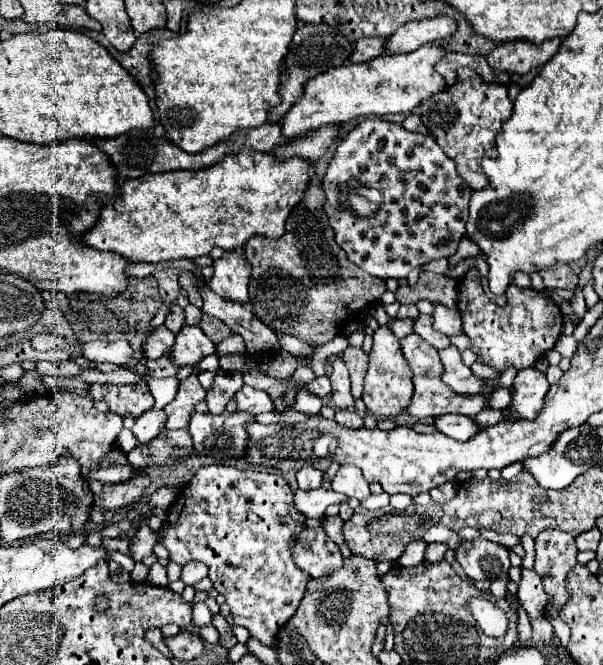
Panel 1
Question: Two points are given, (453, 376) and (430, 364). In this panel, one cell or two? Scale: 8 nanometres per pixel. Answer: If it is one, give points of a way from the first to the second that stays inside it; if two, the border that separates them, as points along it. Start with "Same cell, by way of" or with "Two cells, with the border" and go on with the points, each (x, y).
Two cells, with the border (438, 351), (443, 365), (442, 381), (445, 383), (445, 386), (450, 387), (452, 391), (455, 391), (455, 394), (472, 396), (480, 393)

